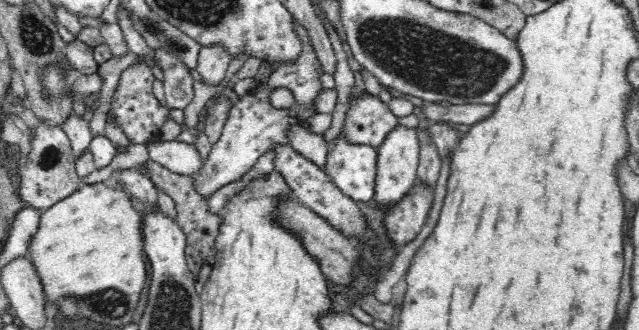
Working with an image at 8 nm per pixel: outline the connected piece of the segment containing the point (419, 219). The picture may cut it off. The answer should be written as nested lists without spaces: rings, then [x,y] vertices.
[[[417,182],[406,197],[390,209],[384,219],[390,241],[398,245],[411,242],[421,231],[432,209],[434,190],[430,184]]]

